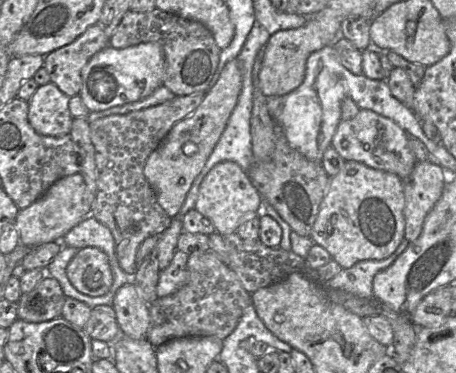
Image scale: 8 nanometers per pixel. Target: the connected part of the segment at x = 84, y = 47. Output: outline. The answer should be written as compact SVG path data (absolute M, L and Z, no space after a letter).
M92 25L72 43L44 56L43 68L54 83L68 97L80 94L82 70L88 61L109 45L110 38L100 26Z

